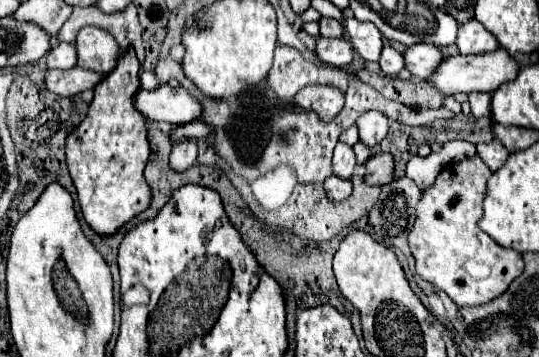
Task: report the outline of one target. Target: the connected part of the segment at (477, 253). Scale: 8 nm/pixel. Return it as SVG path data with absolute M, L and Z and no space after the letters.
M479 155L447 163L435 183L423 191L415 209L415 225L407 235L417 275L443 289L457 305L489 303L505 293L511 281L523 273L521 253L501 247L477 227L489 177L491 169L485 167Z

